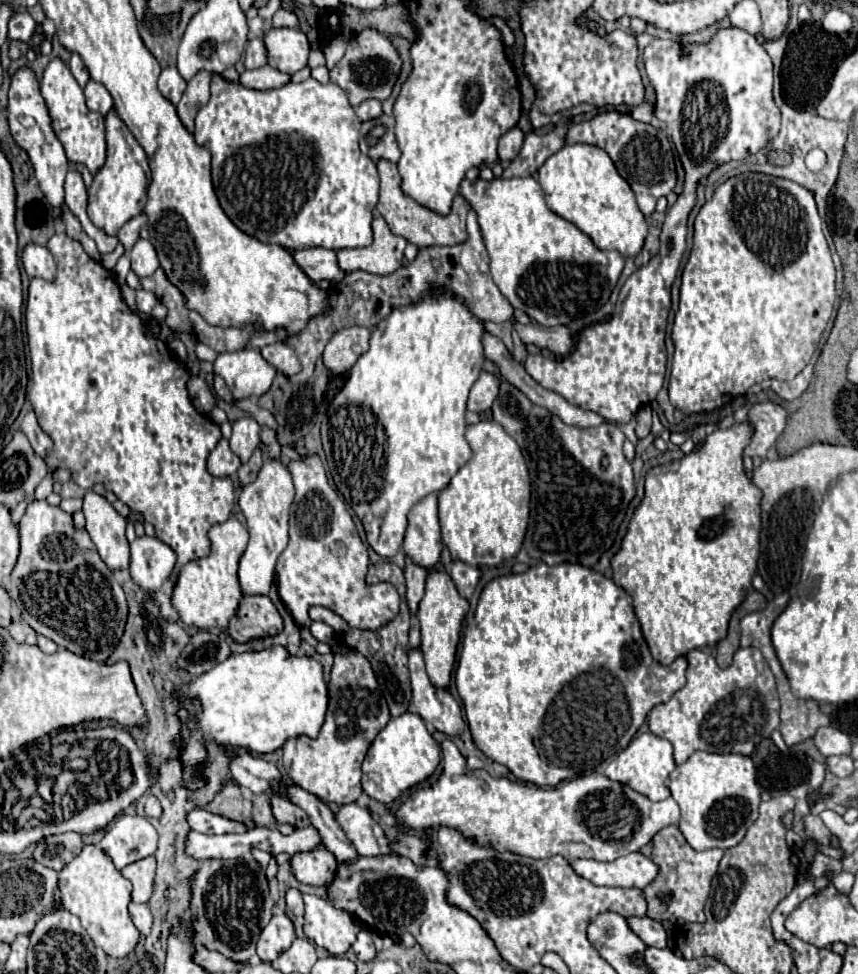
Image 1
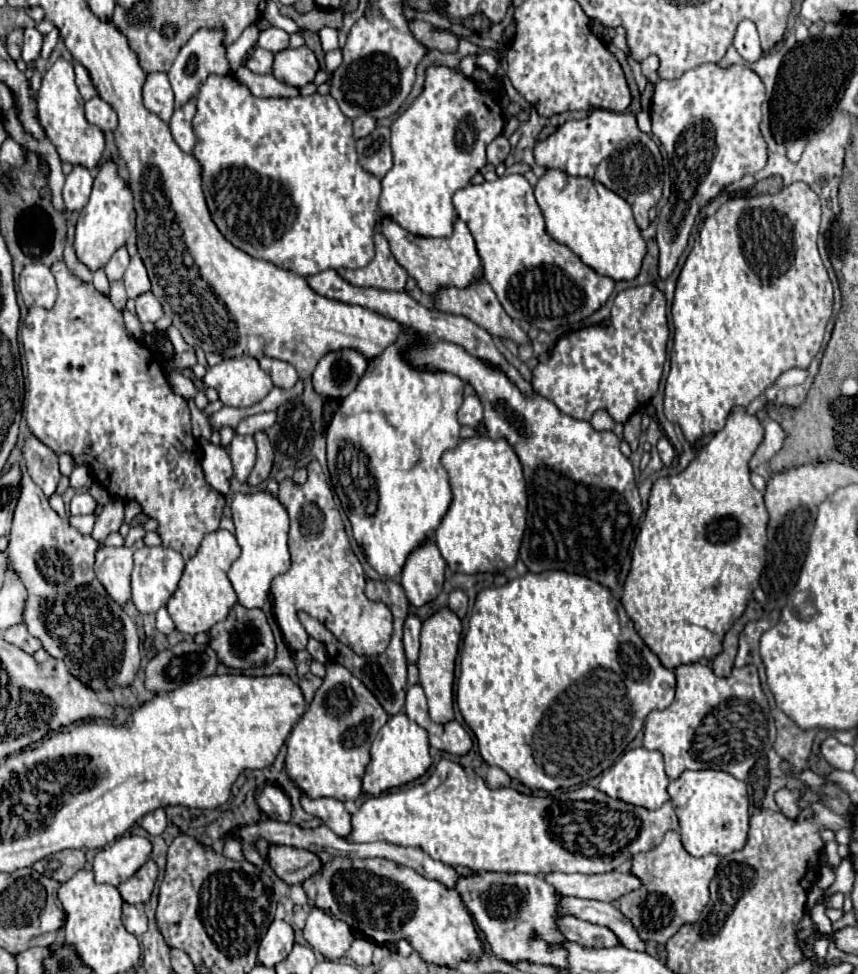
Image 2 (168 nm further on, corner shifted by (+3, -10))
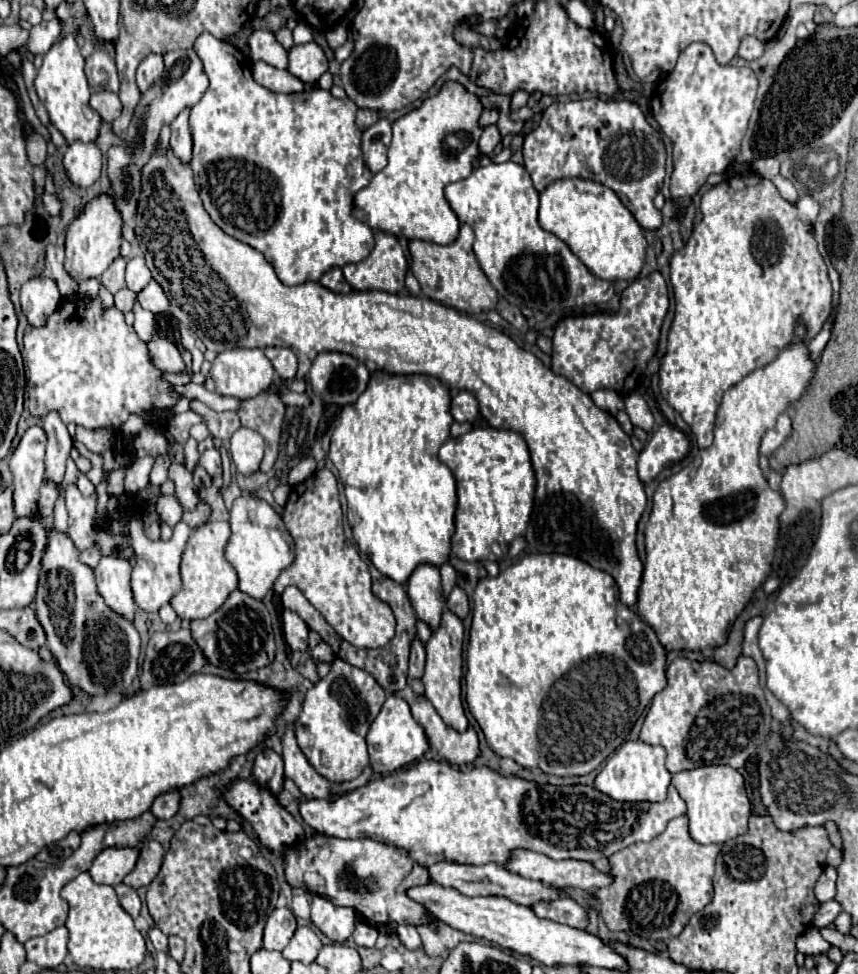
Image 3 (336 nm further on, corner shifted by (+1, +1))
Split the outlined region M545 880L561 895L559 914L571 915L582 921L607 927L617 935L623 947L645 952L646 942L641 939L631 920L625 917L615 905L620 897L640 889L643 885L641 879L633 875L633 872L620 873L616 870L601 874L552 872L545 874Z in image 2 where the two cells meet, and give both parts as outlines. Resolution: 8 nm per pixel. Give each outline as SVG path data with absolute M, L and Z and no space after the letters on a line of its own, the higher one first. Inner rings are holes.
M616 870L601 874L560 873L545 874L547 883L553 885L561 896L578 897L616 904L620 897L640 889L643 882L633 872Z
M561 896L559 914L578 917L594 925L611 929L623 947L645 952L646 942L641 939L629 918L625 917L617 905L602 901Z

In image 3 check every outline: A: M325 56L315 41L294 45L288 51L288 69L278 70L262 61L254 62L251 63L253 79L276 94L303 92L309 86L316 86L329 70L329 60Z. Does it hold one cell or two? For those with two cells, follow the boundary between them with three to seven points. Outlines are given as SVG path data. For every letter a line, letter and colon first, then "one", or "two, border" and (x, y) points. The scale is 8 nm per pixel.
A: two, border (287, 70), (298, 77), (308, 86)

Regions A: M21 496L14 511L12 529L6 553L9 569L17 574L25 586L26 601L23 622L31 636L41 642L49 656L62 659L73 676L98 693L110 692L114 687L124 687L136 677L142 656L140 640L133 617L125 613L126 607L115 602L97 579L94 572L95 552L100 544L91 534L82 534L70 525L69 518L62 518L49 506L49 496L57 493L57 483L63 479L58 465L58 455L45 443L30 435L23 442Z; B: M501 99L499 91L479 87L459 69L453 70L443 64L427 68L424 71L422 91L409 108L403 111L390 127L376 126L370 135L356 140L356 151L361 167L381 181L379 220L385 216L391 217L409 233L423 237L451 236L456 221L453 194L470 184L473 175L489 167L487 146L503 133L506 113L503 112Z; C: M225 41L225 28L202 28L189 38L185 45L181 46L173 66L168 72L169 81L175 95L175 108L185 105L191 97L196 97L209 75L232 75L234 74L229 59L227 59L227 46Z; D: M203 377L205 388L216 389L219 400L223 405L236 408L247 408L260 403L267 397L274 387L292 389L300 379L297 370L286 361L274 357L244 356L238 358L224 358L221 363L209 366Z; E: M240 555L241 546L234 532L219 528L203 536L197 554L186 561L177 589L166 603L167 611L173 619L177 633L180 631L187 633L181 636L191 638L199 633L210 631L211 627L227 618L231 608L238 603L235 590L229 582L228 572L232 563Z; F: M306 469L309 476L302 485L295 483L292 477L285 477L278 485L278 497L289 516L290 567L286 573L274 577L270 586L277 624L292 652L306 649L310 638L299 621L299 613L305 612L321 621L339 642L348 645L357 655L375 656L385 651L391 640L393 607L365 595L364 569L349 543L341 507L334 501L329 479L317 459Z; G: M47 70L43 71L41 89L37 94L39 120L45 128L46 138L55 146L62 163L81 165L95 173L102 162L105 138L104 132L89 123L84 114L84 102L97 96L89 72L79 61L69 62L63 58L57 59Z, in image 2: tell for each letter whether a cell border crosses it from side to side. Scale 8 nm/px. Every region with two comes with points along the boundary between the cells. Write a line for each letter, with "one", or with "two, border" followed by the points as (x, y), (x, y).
A: two, border (23, 464), (28, 476), (47, 498)
B: two, border (390, 127), (388, 144), (392, 155), (392, 167), (380, 180)
C: one
D: two, border (258, 358), (258, 364), (268, 374), (274, 386)
E: one
F: one
G: two, border (72, 62), (76, 87), (84, 101)

